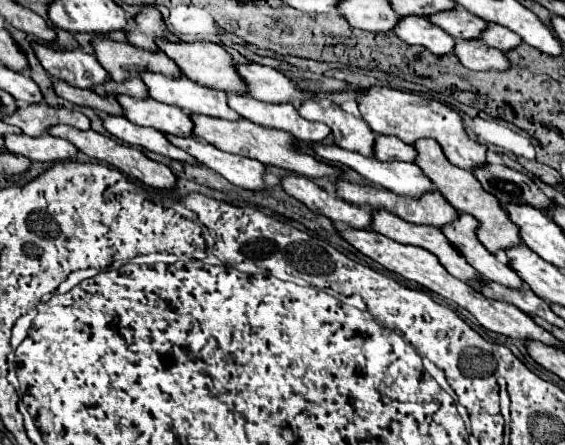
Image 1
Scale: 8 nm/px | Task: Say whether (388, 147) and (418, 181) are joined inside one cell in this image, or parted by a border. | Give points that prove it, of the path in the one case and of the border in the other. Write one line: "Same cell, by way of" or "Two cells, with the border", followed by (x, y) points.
Two cells, with the border (374, 158), (379, 158), (379, 161), (388, 162), (415, 162)

